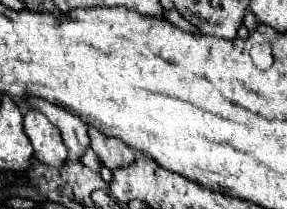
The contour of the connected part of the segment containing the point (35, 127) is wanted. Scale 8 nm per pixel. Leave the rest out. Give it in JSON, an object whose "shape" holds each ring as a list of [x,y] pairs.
{"shape":[[[30,109],[24,117],[24,131],[34,147],[34,157],[50,167],[60,167],[68,159],[68,149],[54,127],[40,111]]]}

